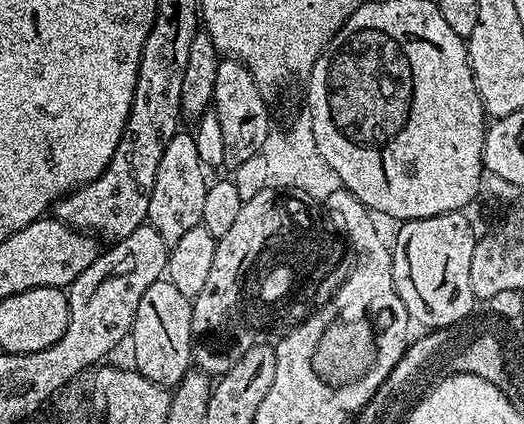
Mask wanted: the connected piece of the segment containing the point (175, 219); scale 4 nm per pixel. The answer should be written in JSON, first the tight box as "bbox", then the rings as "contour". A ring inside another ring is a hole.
{"bbox":[147,131,209,245],"contour":[[[177,131],[166,150],[162,150],[162,162],[158,162],[158,178],[154,178],[154,190],[150,194],[147,223],[152,225],[168,245],[178,242],[186,230],[194,230],[202,224],[202,206],[206,203],[209,181],[204,180],[206,168],[200,163],[195,138],[191,131]]]}

